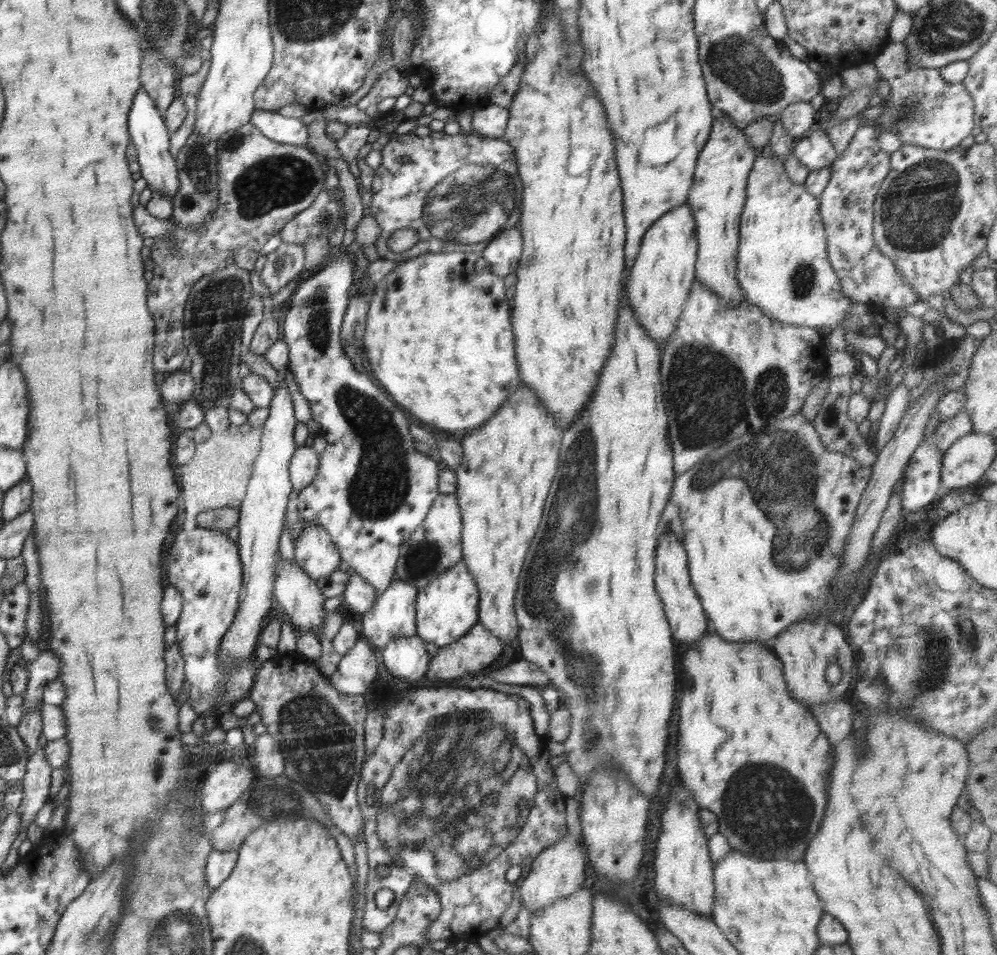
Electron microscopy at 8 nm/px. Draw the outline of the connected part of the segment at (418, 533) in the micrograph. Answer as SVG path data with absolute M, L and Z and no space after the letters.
M438 493L434 503L426 515L426 519L410 535L410 538L402 544L400 556L396 562L394 579L412 583L420 590L428 583L436 580L448 567L455 565L462 558L460 505L456 493Z

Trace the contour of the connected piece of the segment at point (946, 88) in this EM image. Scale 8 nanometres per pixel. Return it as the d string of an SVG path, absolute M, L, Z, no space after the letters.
M902 43L888 44L885 48L872 60L873 65L878 71L879 77L888 80L890 84L891 94L888 98L882 99L878 106L882 106L882 111L874 119L876 129L884 132L888 127L892 127L894 131L898 131L902 144L920 145L926 148L942 149L943 151L958 147L960 142L974 128L974 101L966 87L961 82L949 83L940 76L939 69L932 68L910 68L906 64L907 49Z

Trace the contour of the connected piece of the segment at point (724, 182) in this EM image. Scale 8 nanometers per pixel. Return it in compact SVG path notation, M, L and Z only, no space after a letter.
M716 112L710 136L696 163L692 187L687 196L690 211L696 221L698 250L695 264L695 278L704 283L710 291L726 299L726 305L734 307L742 298L742 288L736 280L738 245L740 240L739 222L746 202L747 178L752 170L756 150L750 147L748 137L728 113Z

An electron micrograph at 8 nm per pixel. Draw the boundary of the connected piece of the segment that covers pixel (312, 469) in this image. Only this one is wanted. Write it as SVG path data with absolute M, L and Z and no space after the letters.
M297 446L289 463L289 477L294 490L299 492L306 488L319 466L319 454L308 446Z

